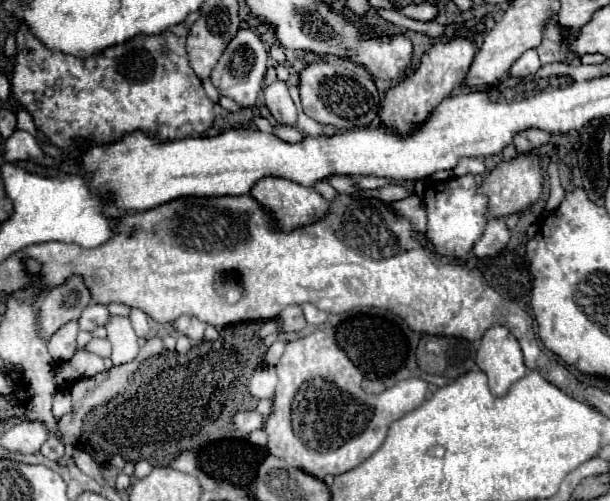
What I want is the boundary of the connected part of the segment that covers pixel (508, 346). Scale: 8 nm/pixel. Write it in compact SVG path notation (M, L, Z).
M506 326L490 328L476 352L476 364L488 376L488 386L494 396L504 396L528 370L522 360L518 340Z

